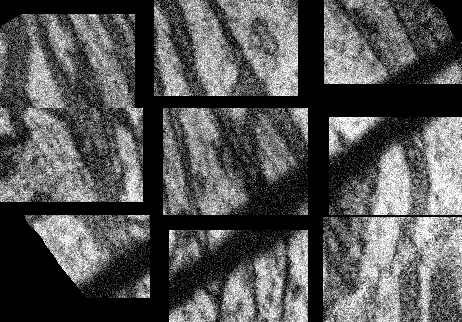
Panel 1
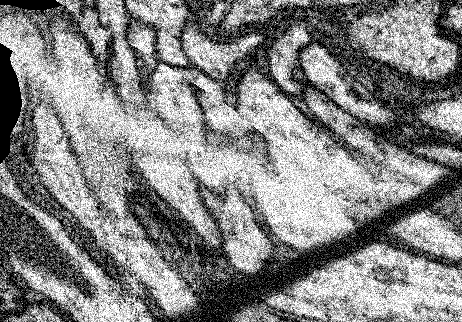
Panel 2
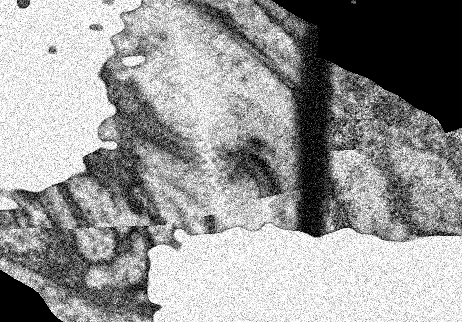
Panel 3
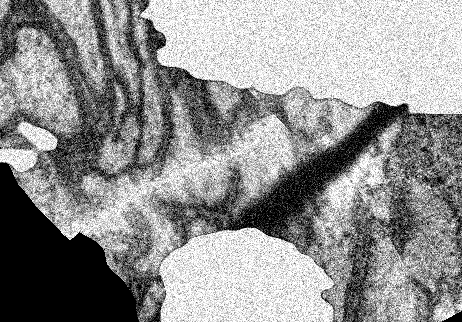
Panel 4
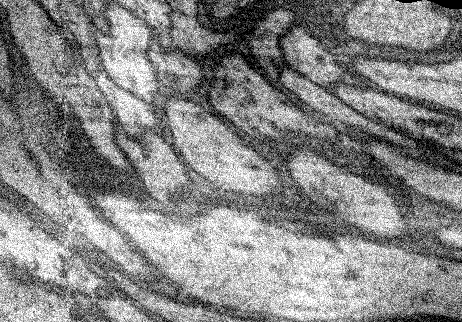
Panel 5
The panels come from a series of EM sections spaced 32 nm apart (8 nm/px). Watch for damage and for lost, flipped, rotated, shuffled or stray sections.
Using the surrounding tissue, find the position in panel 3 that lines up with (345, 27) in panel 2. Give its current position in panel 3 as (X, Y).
(48, 252)

